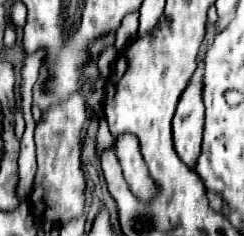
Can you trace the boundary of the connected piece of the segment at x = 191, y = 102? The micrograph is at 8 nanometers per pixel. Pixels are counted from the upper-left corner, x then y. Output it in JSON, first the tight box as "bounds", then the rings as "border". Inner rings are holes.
{"bounds":[173,61,205,169],"border":[[[199,61],[197,71],[193,73],[187,89],[183,91],[175,117],[173,117],[173,141],[175,151],[181,161],[193,169],[193,161],[199,157],[203,123],[205,123],[205,105],[203,105],[203,61]]]}

